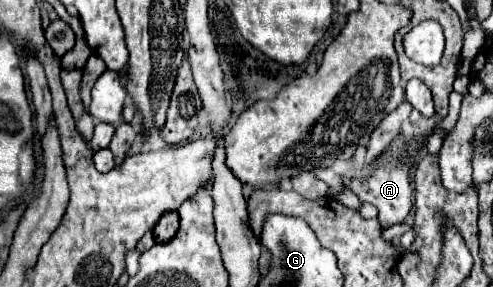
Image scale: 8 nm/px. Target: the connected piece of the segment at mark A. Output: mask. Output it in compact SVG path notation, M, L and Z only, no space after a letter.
M406 155L402 157L406 163L398 163L398 165L382 165L372 177L368 179L354 179L350 181L350 189L366 203L372 203L378 209L378 219L380 223L384 223L384 229L398 225L404 221L404 217L410 213L412 209L412 187L410 187L410 179L408 179L408 171L410 171L410 163L406 159Z

